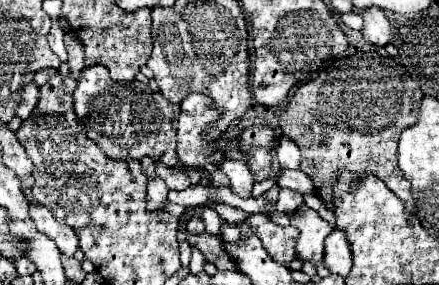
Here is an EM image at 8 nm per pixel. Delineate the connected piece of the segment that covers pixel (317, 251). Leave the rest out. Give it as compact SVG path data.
M301 206L293 216L291 224L299 228L299 240L297 240L297 254L303 260L311 260L315 264L323 262L323 240L333 230L315 210Z

